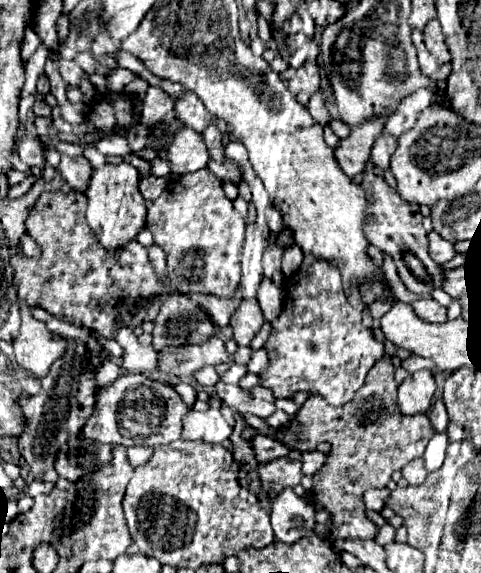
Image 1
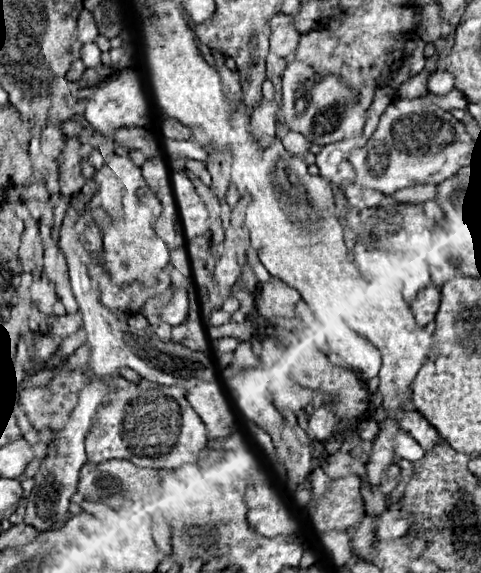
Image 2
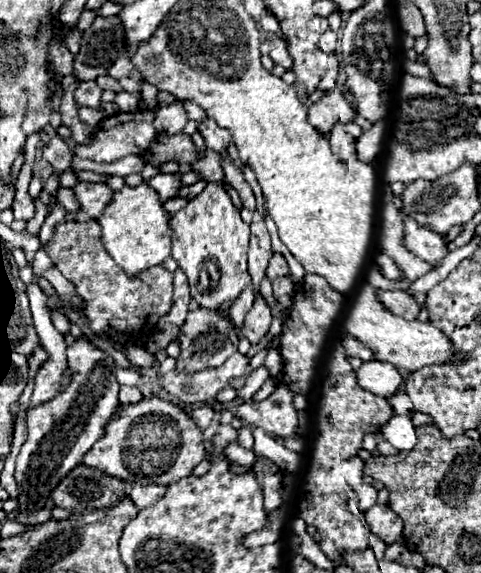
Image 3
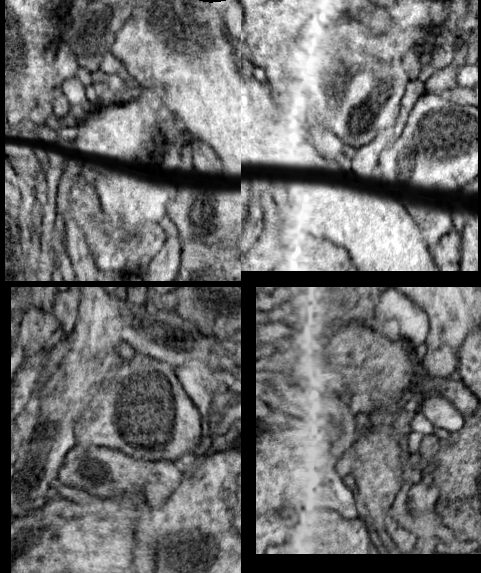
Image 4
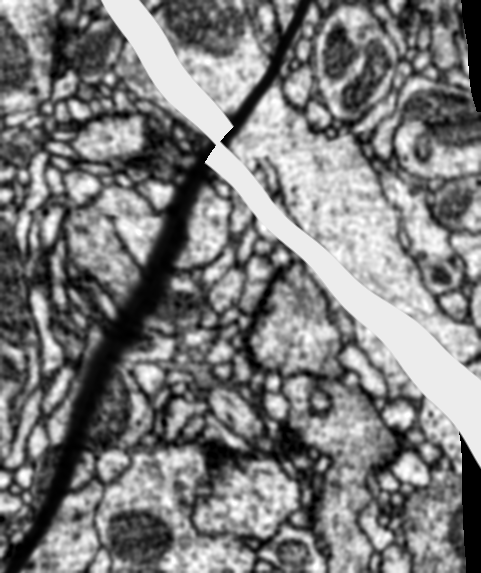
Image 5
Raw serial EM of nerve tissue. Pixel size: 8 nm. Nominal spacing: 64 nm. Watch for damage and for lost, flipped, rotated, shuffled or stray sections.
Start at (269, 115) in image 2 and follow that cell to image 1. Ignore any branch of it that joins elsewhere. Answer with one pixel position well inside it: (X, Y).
(306, 82)

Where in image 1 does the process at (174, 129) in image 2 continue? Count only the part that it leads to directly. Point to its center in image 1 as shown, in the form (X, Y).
(190, 108)

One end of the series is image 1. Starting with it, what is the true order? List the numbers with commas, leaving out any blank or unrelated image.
1, 3, 5, 4, 2

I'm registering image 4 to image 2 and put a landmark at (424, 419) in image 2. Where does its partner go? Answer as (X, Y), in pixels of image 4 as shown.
(467, 389)

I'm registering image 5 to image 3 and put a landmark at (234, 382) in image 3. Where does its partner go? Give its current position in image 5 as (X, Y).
(184, 355)

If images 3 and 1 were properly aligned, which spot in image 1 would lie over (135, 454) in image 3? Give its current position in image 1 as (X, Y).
(124, 420)

